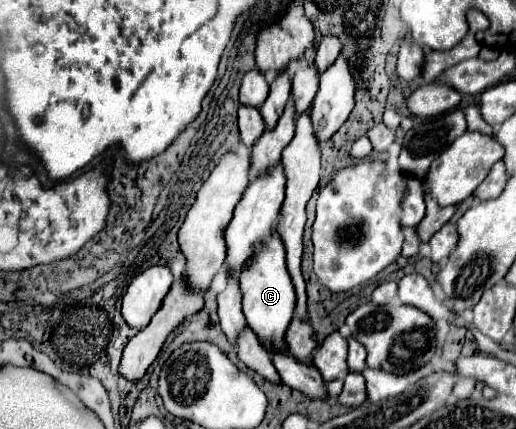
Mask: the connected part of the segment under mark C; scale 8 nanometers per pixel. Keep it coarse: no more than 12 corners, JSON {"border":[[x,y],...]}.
{"border":[[277,231],[239,271],[249,327],[285,345],[295,289]]}

